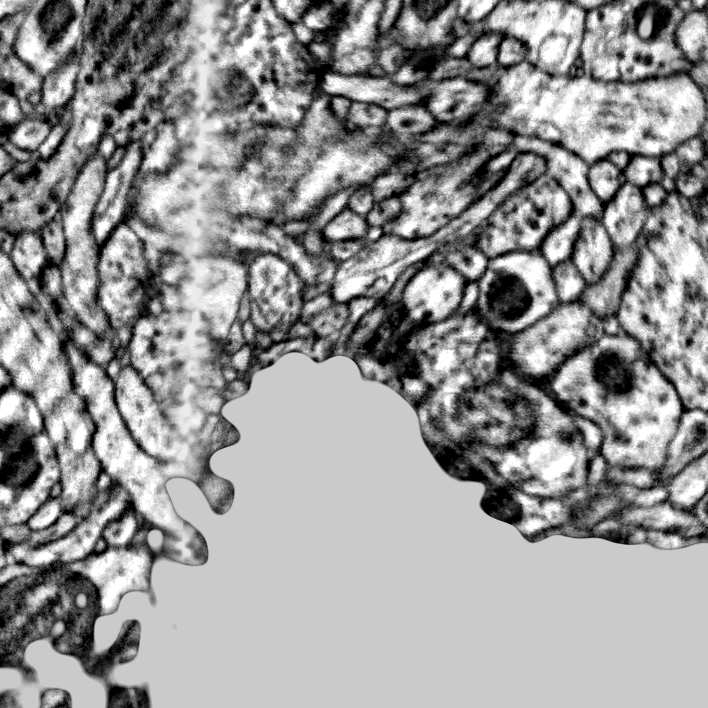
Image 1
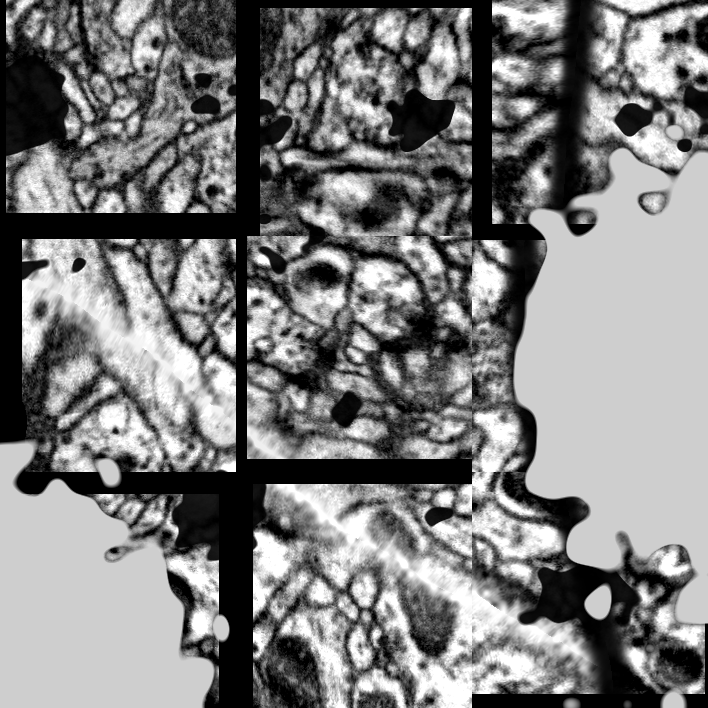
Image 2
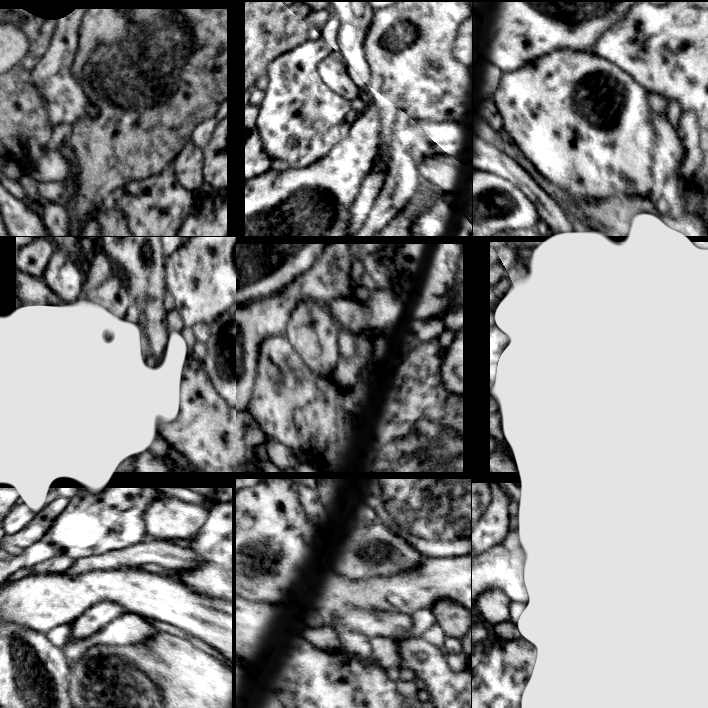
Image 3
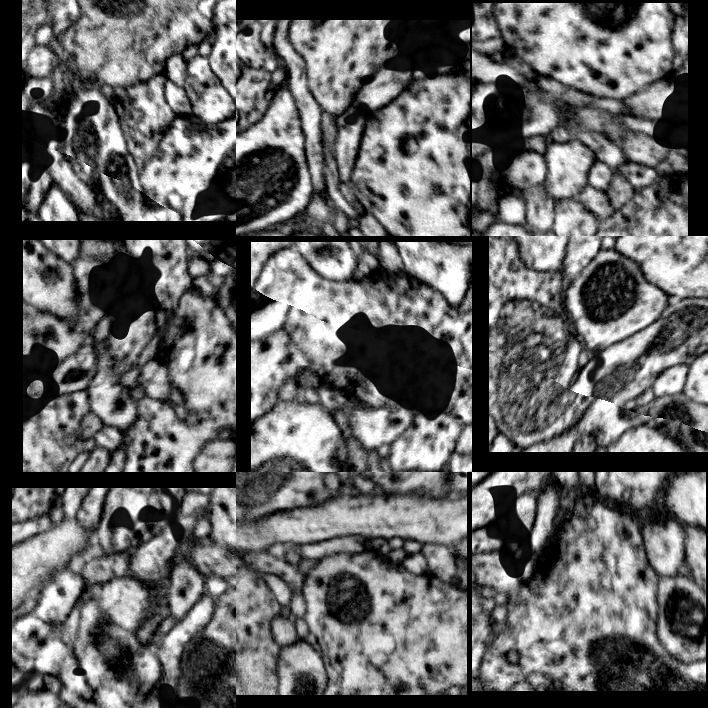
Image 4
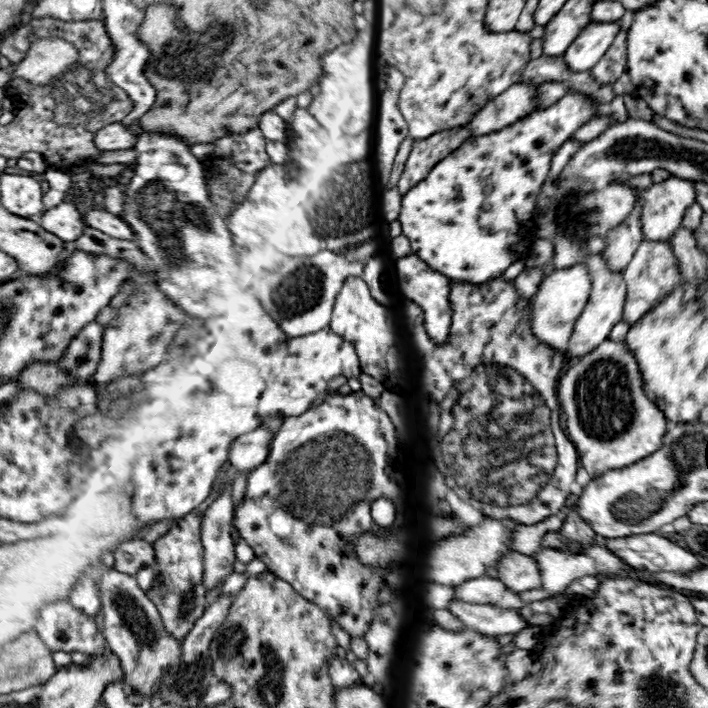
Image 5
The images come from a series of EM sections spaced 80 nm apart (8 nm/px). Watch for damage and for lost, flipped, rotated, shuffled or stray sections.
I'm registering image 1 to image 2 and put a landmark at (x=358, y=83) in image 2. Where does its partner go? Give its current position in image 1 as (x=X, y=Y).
(x=257, y=52)

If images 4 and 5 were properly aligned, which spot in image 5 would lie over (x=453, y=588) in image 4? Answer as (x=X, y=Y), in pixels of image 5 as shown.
(x=445, y=634)

